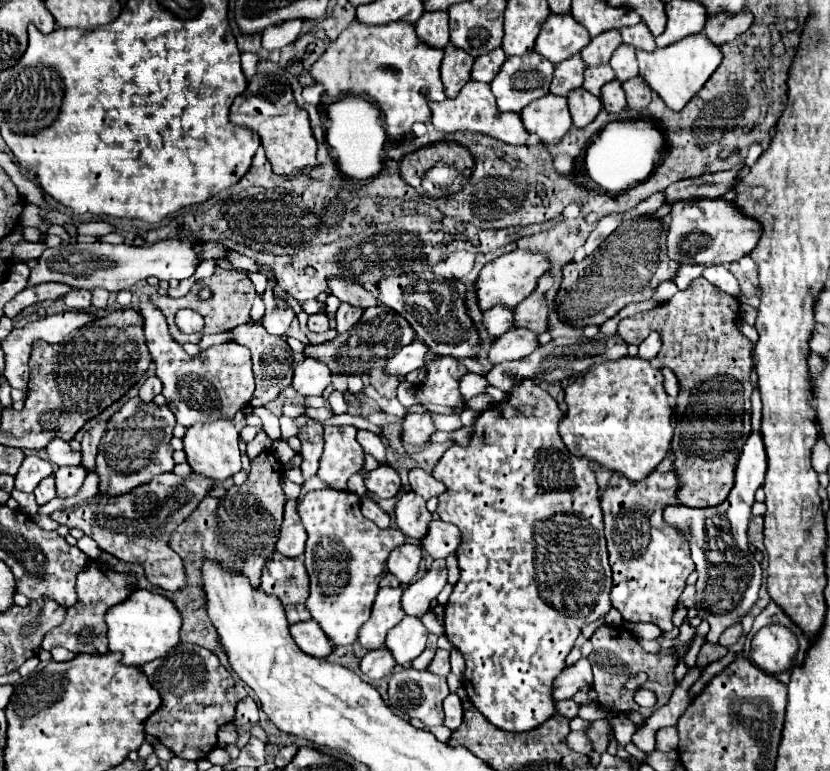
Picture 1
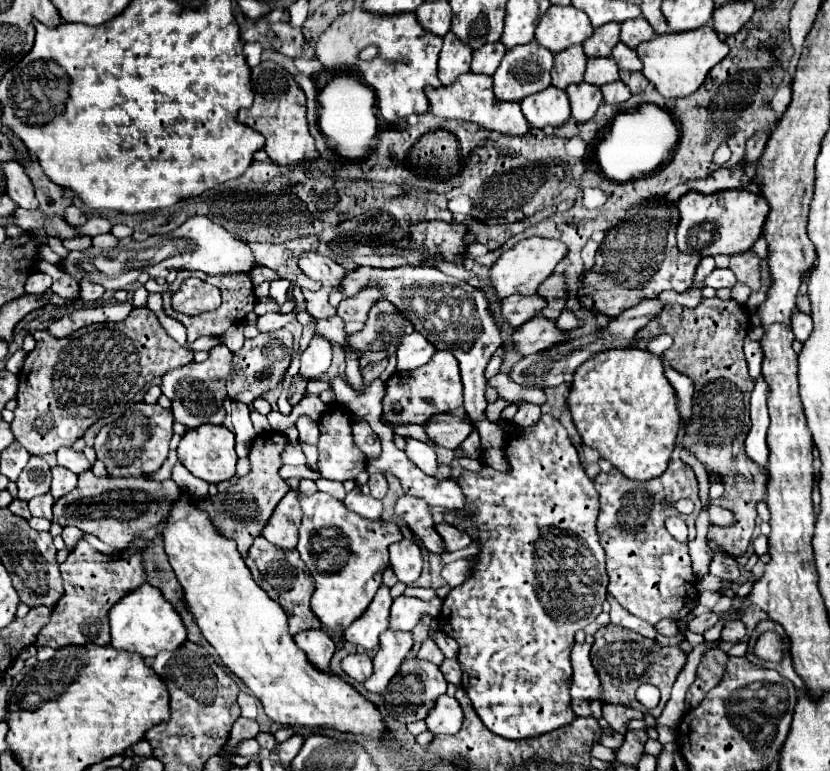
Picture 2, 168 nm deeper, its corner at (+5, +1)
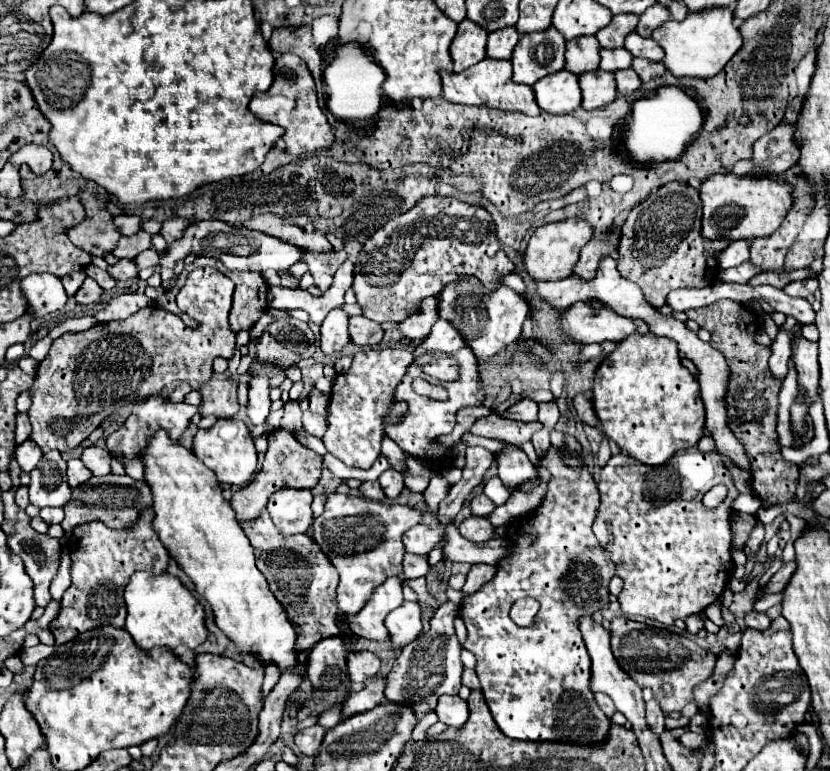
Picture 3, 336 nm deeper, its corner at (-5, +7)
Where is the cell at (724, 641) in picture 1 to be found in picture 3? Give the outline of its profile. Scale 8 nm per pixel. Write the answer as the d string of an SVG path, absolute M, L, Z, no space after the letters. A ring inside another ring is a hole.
M756 611L748 613L748 615L744 617L744 621L746 621L746 627L758 629L758 631L766 631L766 629L770 627L770 623L772 623L764 613L756 613Z

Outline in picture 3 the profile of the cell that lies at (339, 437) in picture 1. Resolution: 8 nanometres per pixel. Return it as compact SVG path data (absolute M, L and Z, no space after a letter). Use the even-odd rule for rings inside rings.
M370 349L354 355L354 363L346 373L340 373L334 381L328 405L328 431L322 437L328 453L338 457L348 467L370 469L380 455L380 441L384 437L384 415L392 409L392 415L404 413L402 405L392 407L394 389L402 381L408 365L414 361L408 349Z

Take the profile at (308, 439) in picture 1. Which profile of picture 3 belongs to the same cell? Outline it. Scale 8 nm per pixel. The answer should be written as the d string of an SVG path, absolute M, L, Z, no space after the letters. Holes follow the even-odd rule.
M318 389L310 391L310 411L316 415L326 415L328 409L328 395L320 393Z

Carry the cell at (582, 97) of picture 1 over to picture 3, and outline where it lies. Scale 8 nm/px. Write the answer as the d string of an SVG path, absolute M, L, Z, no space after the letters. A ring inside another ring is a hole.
M590 71L580 75L580 89L582 89L582 107L586 111L604 107L616 99L616 83L614 75L606 71Z

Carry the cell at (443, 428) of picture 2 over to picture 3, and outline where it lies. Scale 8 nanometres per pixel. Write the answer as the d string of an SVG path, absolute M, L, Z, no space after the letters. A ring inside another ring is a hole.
M492 415L492 417L476 419L474 425L470 427L470 433L520 445L520 443L528 441L532 437L532 433L536 433L538 429L542 429L542 423L538 423L538 421L536 423L522 423L522 421L506 419L502 415Z

